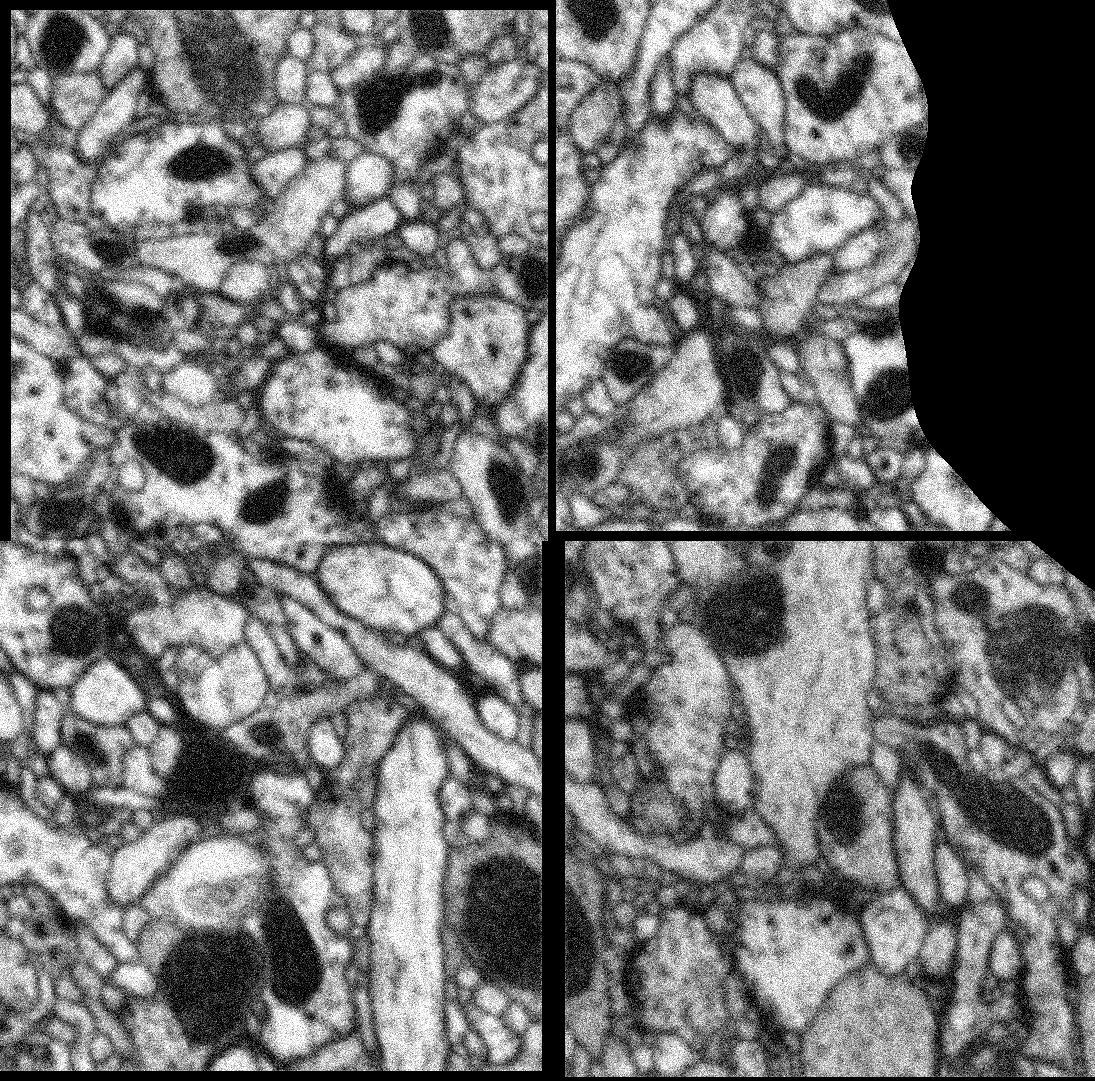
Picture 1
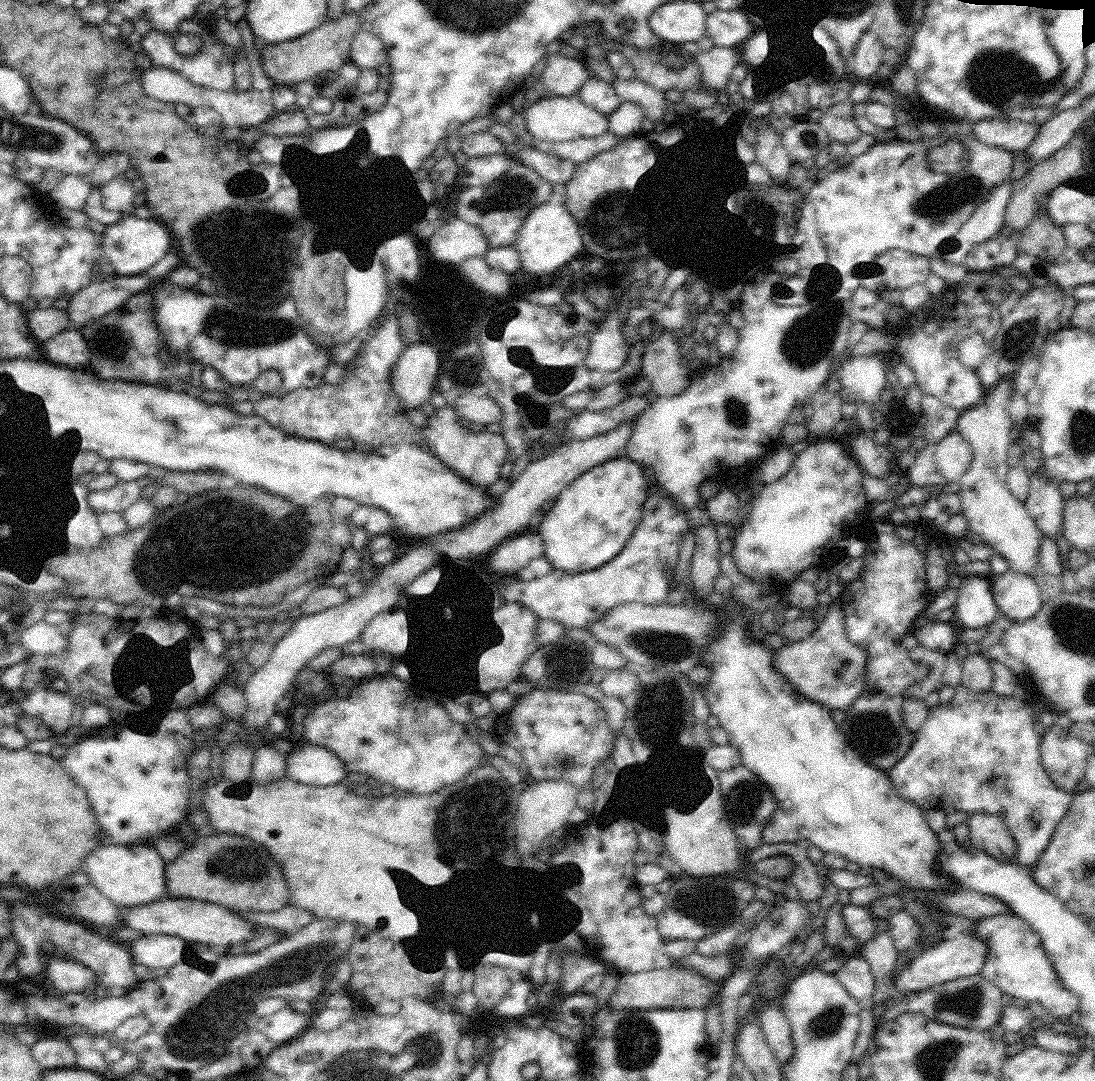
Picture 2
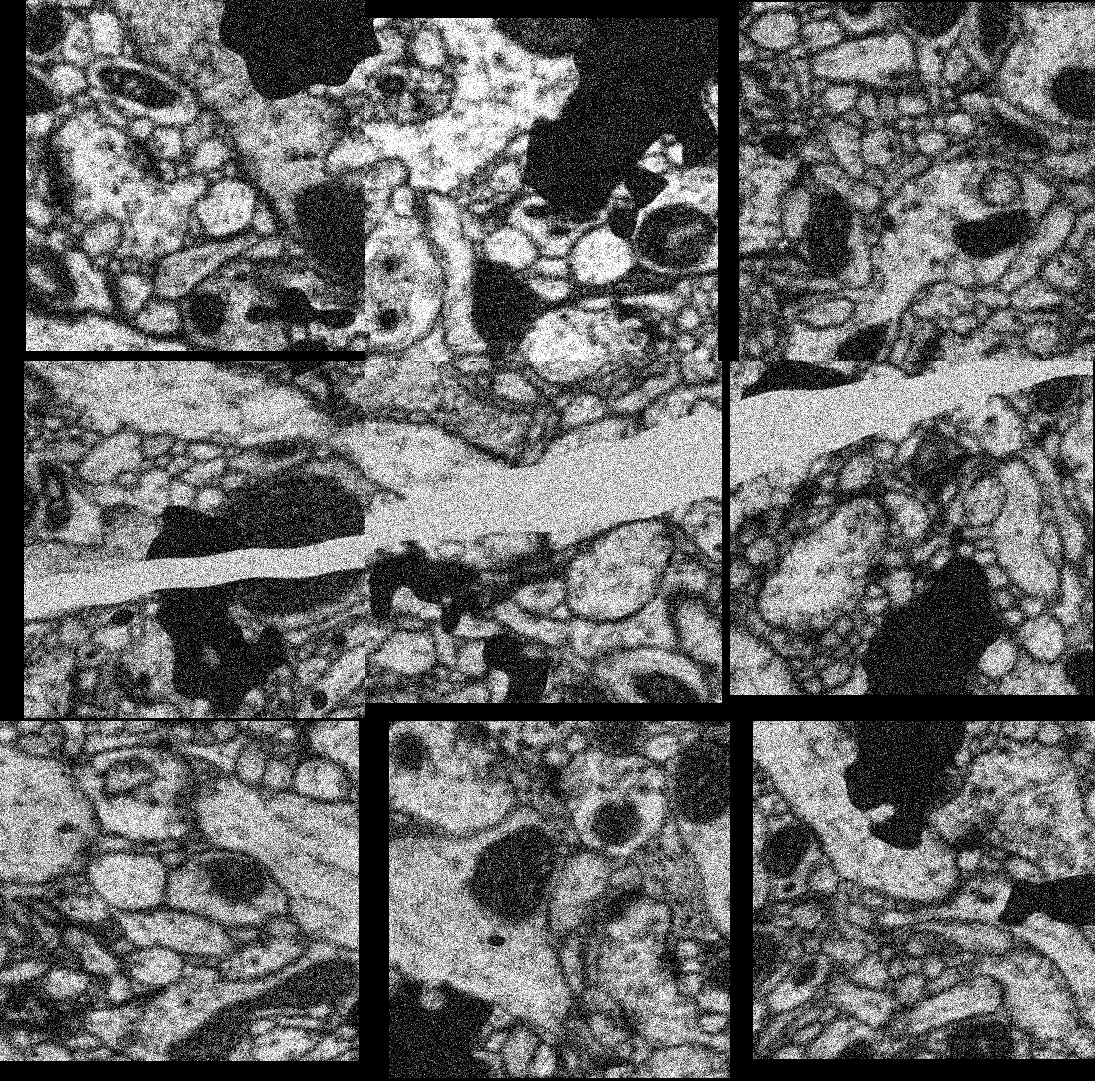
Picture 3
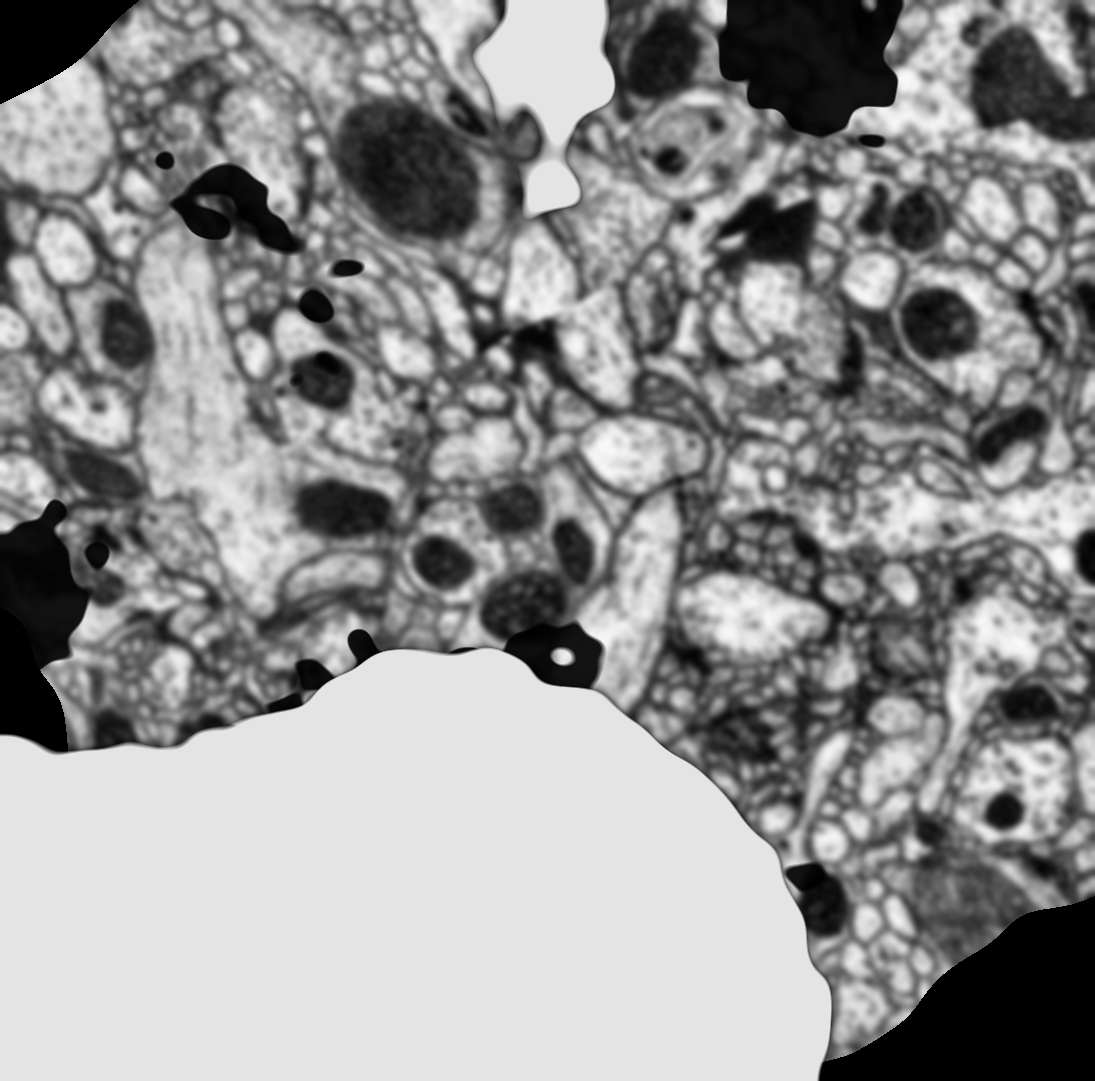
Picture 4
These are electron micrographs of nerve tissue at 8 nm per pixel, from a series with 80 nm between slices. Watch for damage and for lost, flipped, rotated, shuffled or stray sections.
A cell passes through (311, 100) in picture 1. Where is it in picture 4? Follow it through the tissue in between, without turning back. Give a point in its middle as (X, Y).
(868, 922)

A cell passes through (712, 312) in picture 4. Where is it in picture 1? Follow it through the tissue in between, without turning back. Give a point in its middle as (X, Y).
(283, 679)

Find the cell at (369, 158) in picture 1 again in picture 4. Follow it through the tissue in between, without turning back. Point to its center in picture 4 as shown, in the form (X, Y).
(828, 844)

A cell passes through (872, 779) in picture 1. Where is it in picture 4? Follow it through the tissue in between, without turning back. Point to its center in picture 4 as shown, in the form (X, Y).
(113, 337)

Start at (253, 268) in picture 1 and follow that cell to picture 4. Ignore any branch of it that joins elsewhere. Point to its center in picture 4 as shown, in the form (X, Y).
(889, 715)

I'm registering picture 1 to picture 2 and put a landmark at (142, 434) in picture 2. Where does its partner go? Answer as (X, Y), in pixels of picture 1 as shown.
(421, 1025)

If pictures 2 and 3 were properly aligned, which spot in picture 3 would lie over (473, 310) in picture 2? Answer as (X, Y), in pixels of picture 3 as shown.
(525, 311)

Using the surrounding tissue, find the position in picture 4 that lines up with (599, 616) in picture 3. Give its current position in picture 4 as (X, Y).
(598, 464)

